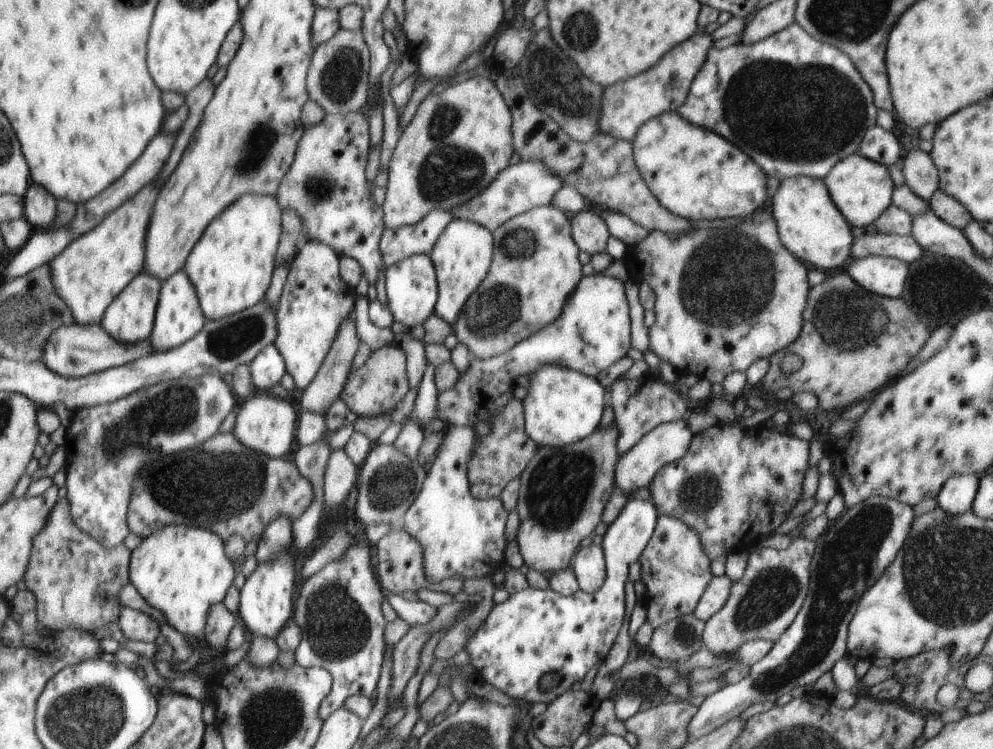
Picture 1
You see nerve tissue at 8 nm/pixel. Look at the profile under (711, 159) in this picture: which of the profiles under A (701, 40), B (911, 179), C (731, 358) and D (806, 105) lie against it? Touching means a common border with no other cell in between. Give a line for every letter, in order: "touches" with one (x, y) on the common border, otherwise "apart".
A: touches (649, 119)
B: apart
C: touches (754, 210)
D: touches (717, 133)

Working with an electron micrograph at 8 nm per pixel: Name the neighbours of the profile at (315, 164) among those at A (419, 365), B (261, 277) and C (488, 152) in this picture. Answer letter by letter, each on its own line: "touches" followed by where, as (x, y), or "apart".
A: apart
B: touches (278, 203)
C: touches (382, 217)

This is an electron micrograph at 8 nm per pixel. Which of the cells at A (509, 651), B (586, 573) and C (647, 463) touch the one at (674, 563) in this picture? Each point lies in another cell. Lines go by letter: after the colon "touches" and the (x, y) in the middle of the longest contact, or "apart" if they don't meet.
A: touches (649, 537)
B: apart
C: apart

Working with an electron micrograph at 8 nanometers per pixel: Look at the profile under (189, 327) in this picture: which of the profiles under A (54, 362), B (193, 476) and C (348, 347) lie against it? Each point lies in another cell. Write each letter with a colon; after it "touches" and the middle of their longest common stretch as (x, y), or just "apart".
A: touches (152, 345)
B: apart
C: apart

